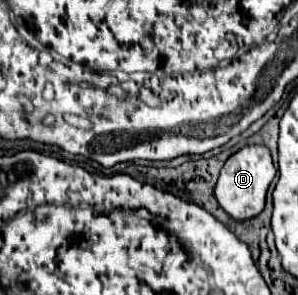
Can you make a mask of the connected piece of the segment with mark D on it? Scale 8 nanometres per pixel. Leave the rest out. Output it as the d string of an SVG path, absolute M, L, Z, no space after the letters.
M247 146L235 152L223 166L221 176L215 184L215 198L219 206L237 222L255 218L265 208L265 196L271 180L275 178L275 166L271 154L265 146Z

